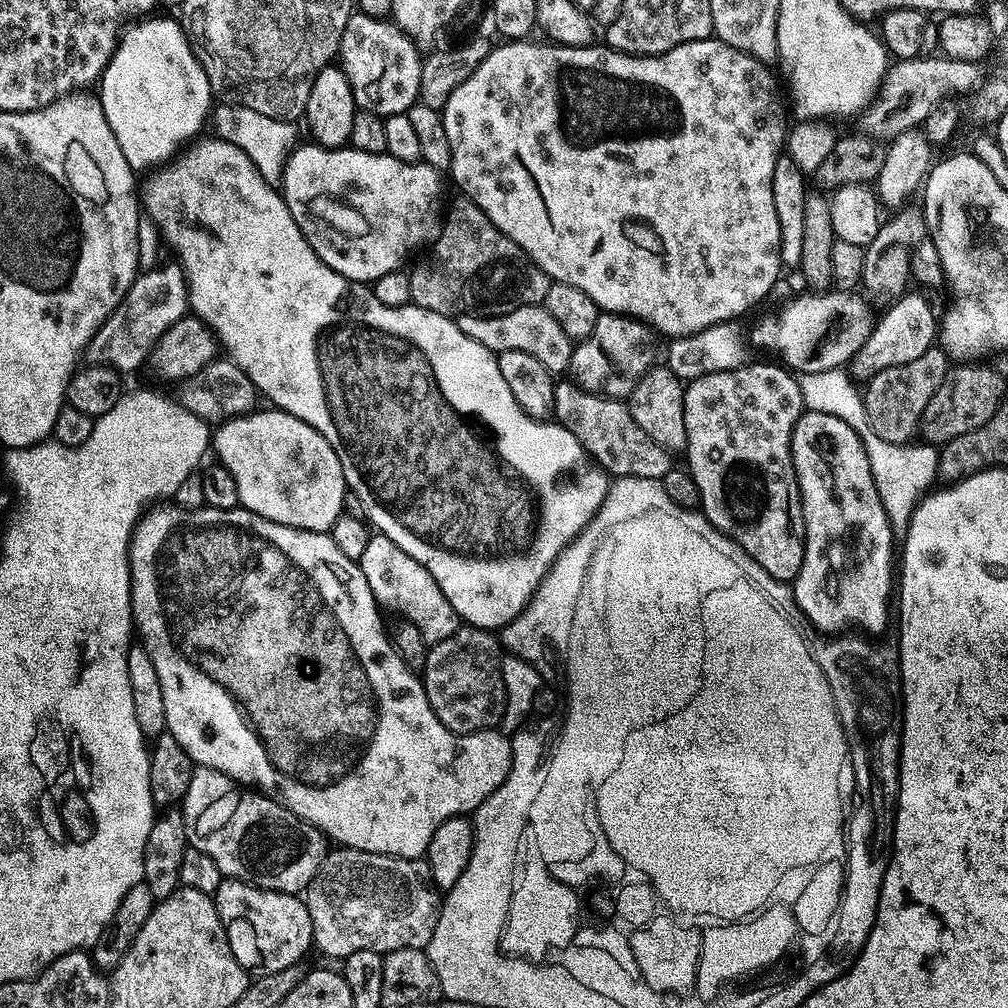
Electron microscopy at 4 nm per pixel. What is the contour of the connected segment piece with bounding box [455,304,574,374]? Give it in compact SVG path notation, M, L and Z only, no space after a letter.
M541 305L518 306L509 312L497 312L495 314L463 312L460 316L455 317L455 321L458 330L462 330L462 334L482 342L482 346L486 346L491 352L499 354L510 350L522 350L522 354L530 354L530 358L538 358L538 362L542 362L542 366L546 366L548 372L553 374L568 372L574 342L568 337L566 330L562 330L562 326L558 326L558 321L554 319L554 314L550 314L548 309Z

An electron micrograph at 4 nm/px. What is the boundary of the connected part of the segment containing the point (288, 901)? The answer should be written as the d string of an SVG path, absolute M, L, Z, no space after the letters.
M221 879L218 890L214 894L216 909L224 929L228 932L230 950L245 970L260 968L264 972L286 970L286 966L299 964L305 959L304 955L314 944L312 909L300 901L299 895L290 892L275 892L269 888L260 888L247 880Z

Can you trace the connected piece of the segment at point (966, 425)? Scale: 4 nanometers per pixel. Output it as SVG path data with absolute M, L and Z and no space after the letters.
M956 366L942 378L942 386L934 390L934 398L926 402L926 410L922 410L918 436L921 441L933 446L943 446L962 434L970 434L970 430L978 430L998 410L1002 398L1006 395L1004 376L992 368L984 366Z

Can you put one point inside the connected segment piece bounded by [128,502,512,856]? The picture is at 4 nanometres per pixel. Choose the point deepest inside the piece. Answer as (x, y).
(318, 716)

